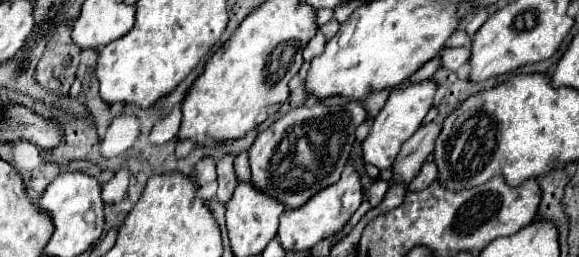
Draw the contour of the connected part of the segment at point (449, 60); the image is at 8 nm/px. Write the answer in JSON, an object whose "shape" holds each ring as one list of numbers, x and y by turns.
{"shape":[[456,47,456,49,442,49,442,67,456,71,460,65,464,65,470,59,470,49,468,47]]}

